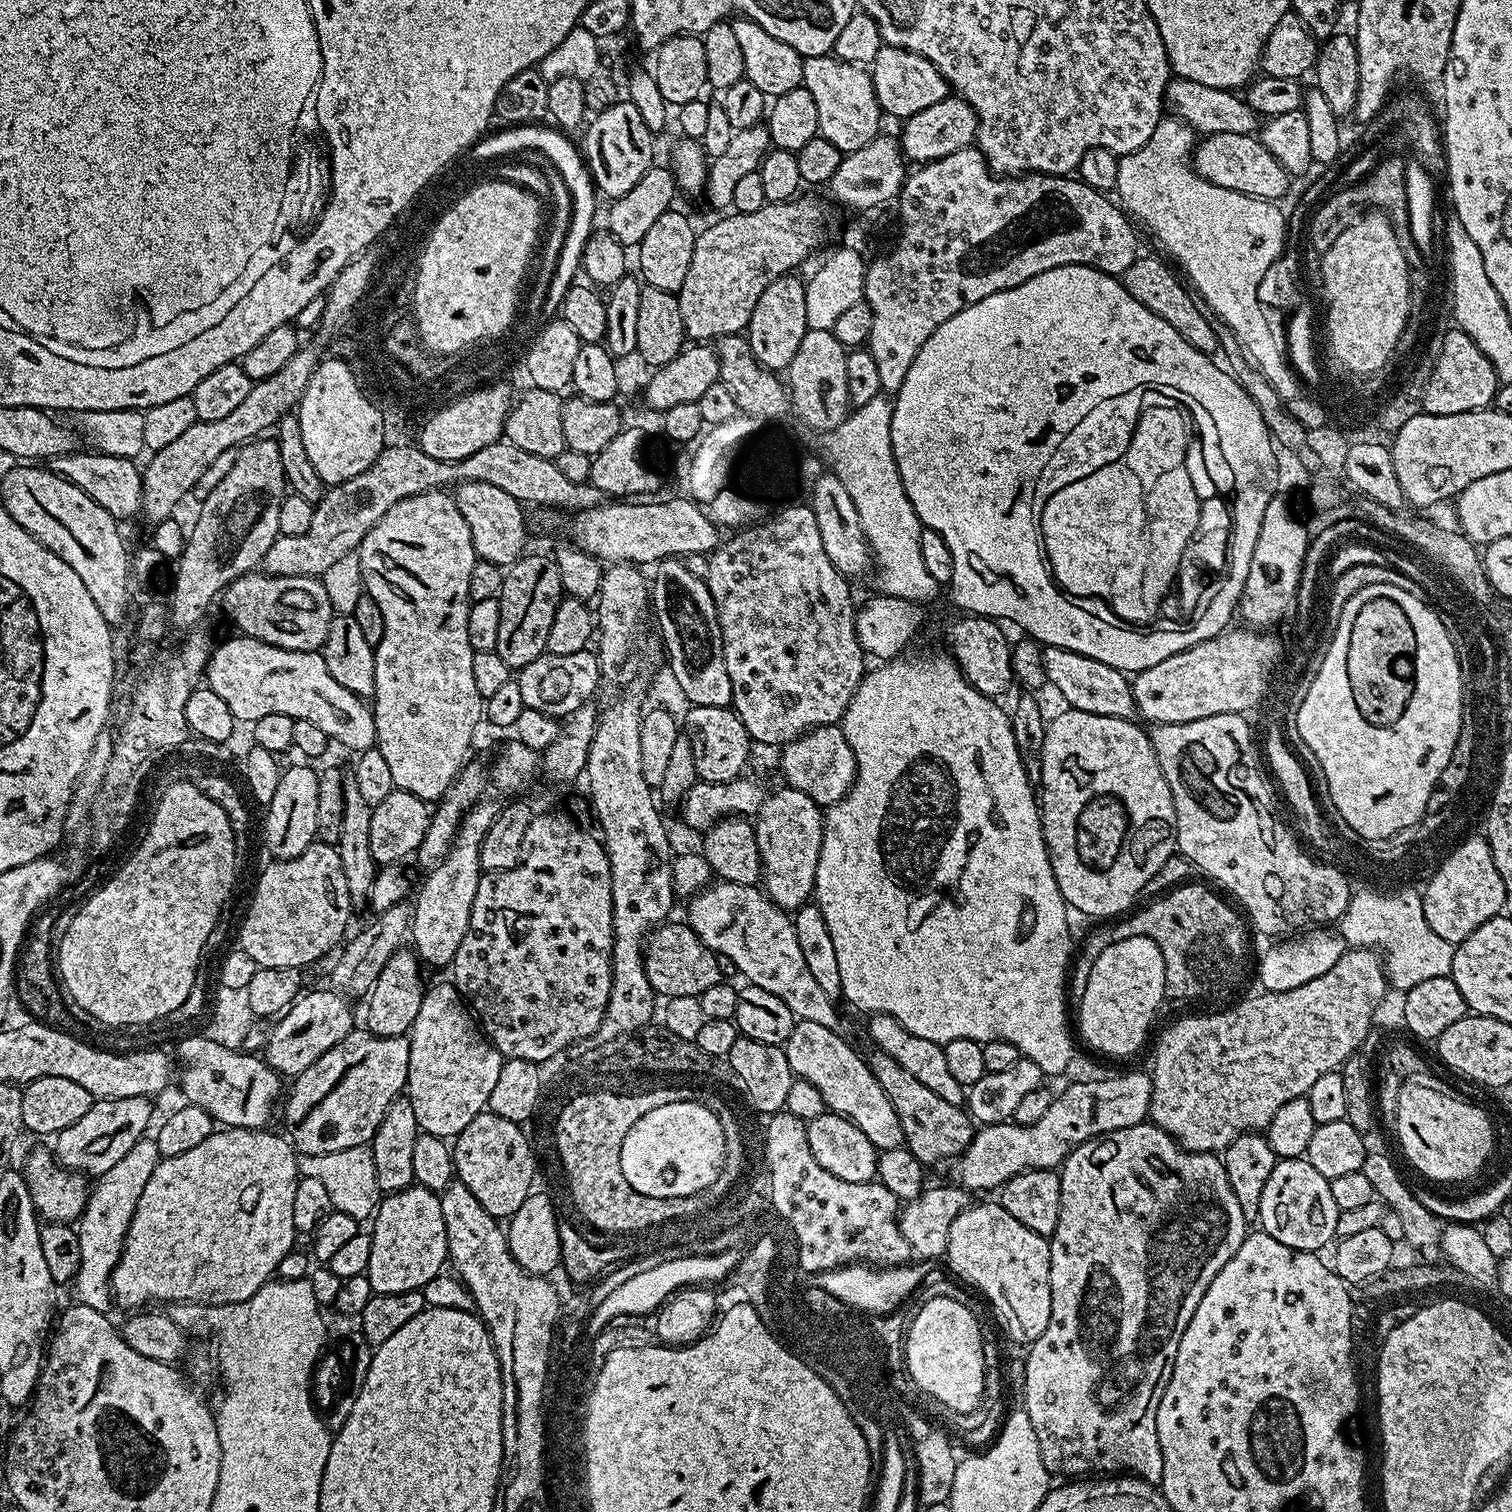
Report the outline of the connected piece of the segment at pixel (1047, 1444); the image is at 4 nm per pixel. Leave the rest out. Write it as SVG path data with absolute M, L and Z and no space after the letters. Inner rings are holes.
M1151 1122L1130 1126L1122 1130L1091 1136L1064 1159L1060 1173L1060 1209L1058 1226L1048 1240L1050 1246L1050 1322L1037 1340L1027 1349L1028 1361L1024 1364L1023 1412L1034 1426L1042 1462L1053 1477L1088 1478L1093 1474L1131 1474L1147 1484L1159 1485L1162 1478L1162 1446L1158 1442L1158 1402L1170 1382L1174 1358L1178 1358L1178 1342L1202 1302L1202 1294L1214 1282L1218 1270L1234 1258L1250 1231L1249 1221L1238 1206L1238 1197L1226 1178L1224 1161L1210 1152L1187 1152L1166 1130Z

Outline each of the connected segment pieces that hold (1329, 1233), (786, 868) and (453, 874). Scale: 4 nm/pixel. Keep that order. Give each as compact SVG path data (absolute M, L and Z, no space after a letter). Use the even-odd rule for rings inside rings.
M1306 1158L1277 1159L1274 1171L1270 1173L1270 1178L1266 1182L1266 1190L1262 1190L1258 1217L1259 1227L1263 1231L1269 1232L1274 1238L1278 1238L1278 1242L1282 1242L1282 1246L1290 1246L1299 1252L1319 1253L1320 1248L1326 1247L1328 1243L1330 1243L1329 1245L1333 1243L1341 1213L1340 1208L1334 1206L1334 1194L1330 1194L1328 1181L1322 1174L1318 1174L1318 1170L1314 1170L1314 1166L1310 1166L1310 1162Z
M780 786L755 813L754 825L760 851L762 888L779 908L792 914L813 899L816 890L818 854L824 837L824 812L802 790Z
M482 798L467 812L458 826L458 834L442 862L431 869L410 908L410 944L421 963L432 966L451 965L454 954L462 946L462 938L470 926L470 910L482 875L480 851L482 840L500 812L501 805Z

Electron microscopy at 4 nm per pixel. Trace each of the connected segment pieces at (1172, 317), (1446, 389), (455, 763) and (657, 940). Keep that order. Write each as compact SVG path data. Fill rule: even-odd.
M1137 255L1136 261L1124 271L1122 283L1134 299L1142 302L1142 306L1146 306L1146 310L1150 310L1154 314L1158 314L1158 318L1170 322L1170 326L1174 326L1174 330L1178 330L1178 334L1182 334L1182 338L1186 338L1190 342L1190 346L1194 346L1199 352L1209 354L1217 351L1218 345L1214 330L1210 330L1206 318L1202 318L1202 314L1198 314L1192 301L1193 293L1187 287L1184 289L1172 277L1171 270L1158 257Z
M1449 327L1445 334L1442 352L1431 365L1424 388L1423 411L1441 416L1442 414L1466 414L1487 408L1496 399L1498 381L1496 372L1478 346L1461 328Z
M433 490L422 494L414 494L394 506L390 506L390 510L386 510L386 514L382 514L382 518L374 526L374 530L370 530L370 534L366 534L366 538L360 543L358 555L362 566L365 593L370 598L374 598L374 602L378 602L378 606L382 610L382 618L386 622L382 642L374 645L376 650L376 657L374 658L374 699L371 701L370 707L376 727L375 747L380 749L382 758L386 758L386 763L390 765L390 775L394 777L396 788L406 790L423 800L436 802L443 796L446 789L455 782L456 775L460 773L460 769L469 759L468 751L472 748L472 735L475 734L480 720L482 724L482 717L484 716L485 701L481 700L478 694L478 686L474 686L473 650L470 646L470 638L466 638L466 622L468 621L470 607L468 599L470 570L474 570L478 559L474 550L474 542L470 538L470 526L466 526L466 518L462 518L462 510L458 510L455 499L447 491Z
M665 922L648 933L644 942L644 973L657 997L700 996L721 983L718 962L687 923Z

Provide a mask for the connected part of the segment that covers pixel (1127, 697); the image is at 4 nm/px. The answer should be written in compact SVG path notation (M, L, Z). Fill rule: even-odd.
M1050 647L1044 648L1044 665L1048 684L1056 687L1057 694L1065 700L1068 708L1082 710L1086 716L1109 716L1122 718L1125 722L1131 721L1137 715L1129 677L1114 666L1106 666L1106 662L1098 662L1098 658L1086 658L1086 654L1078 654L1074 650Z

